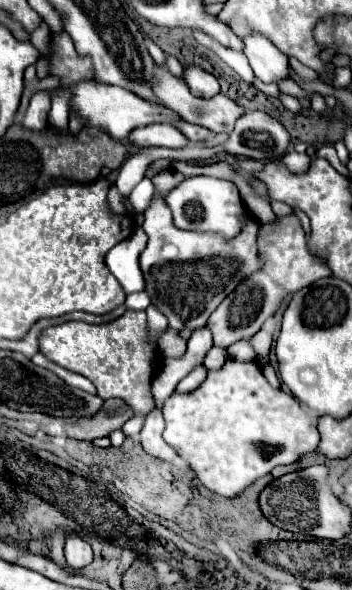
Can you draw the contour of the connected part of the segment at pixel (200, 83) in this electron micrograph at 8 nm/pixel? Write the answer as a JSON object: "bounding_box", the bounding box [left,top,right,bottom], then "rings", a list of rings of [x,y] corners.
{"bounding_box":[183,66,219,98],"rings":[[[183,66],[183,80],[191,88],[193,96],[209,98],[219,94],[219,80],[199,66]]]}

